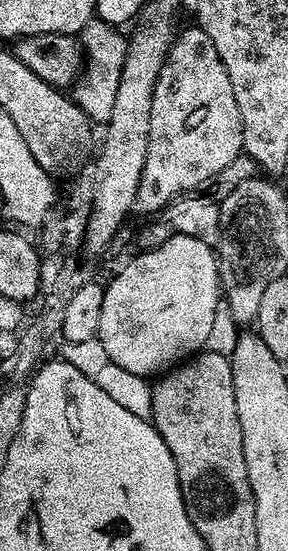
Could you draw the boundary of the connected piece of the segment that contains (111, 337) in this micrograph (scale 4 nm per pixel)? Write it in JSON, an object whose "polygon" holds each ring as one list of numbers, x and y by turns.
{"polygon":[[173,238,161,247,138,253,138,258,113,283,108,283,99,337,112,365,153,380,205,350,207,336,211,336,211,327,215,325,215,312,223,304,221,267,218,255,213,253,214,247,197,239]]}

